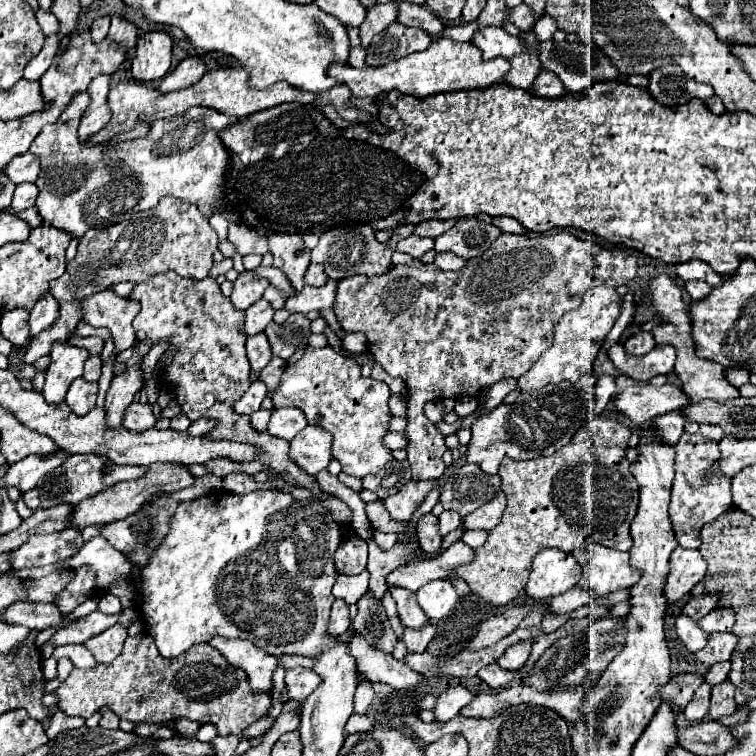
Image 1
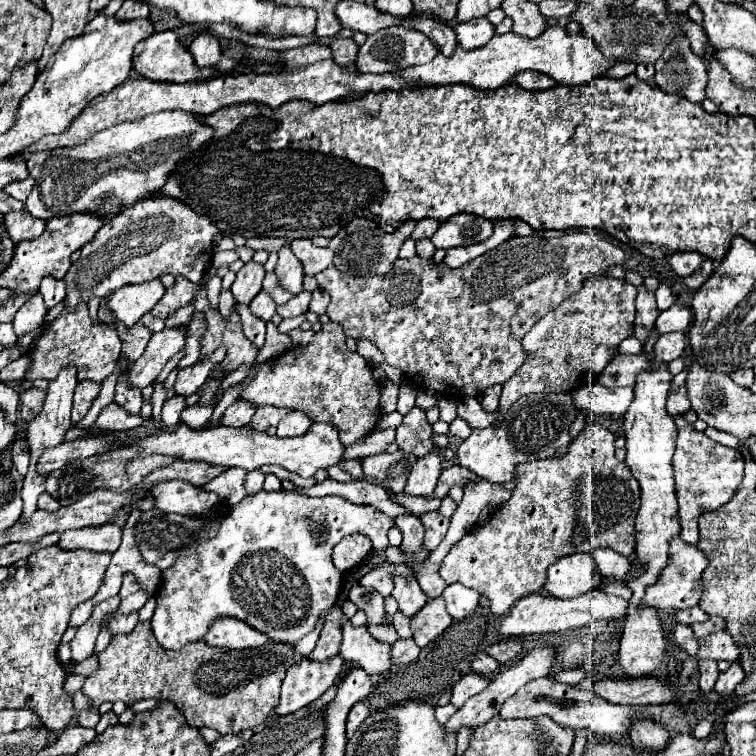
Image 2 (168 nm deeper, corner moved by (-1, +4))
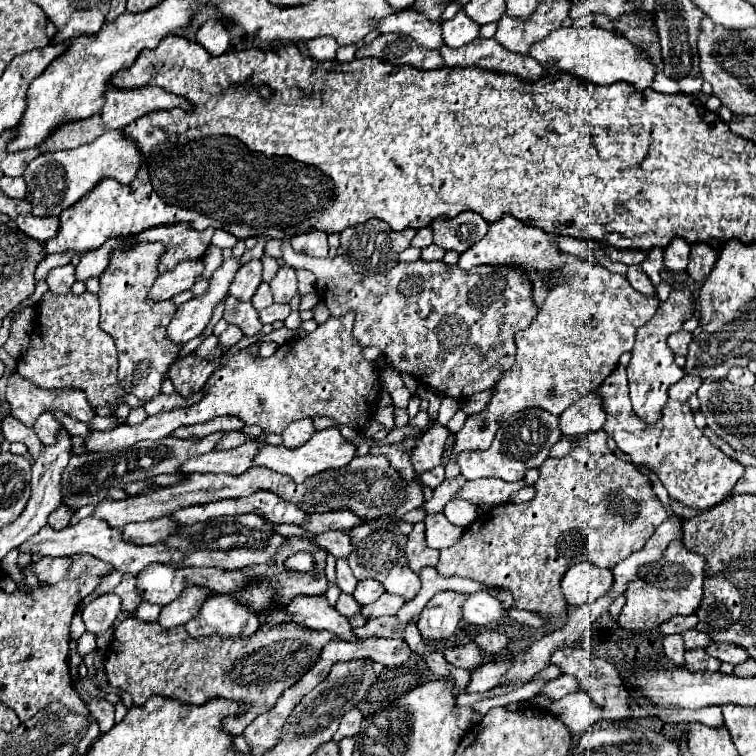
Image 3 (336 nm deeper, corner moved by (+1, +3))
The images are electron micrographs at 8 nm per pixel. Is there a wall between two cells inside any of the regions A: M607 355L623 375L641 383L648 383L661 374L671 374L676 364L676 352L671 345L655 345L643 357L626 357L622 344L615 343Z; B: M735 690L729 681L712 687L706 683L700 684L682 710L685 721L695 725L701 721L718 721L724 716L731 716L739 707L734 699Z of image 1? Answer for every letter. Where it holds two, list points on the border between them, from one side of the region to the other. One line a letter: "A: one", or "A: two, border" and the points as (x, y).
A: one
B: two, border (712, 687), (709, 693), (707, 719)

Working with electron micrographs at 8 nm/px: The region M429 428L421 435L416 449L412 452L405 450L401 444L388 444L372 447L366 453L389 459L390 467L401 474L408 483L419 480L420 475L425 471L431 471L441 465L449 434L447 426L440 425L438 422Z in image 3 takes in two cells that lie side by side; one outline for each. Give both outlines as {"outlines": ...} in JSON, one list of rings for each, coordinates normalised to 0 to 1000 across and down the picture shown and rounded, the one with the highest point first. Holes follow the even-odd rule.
{"outlines":[[[[577,558],[570,562],[566,570],[557,575],[550,594],[544,598],[544,611],[549,623],[549,635],[554,635],[556,628],[562,623],[570,623],[574,618],[583,615],[587,590],[594,569],[591,563]]],[[[513,587],[489,593],[485,601],[509,604],[515,607],[516,618],[540,639],[549,635],[549,623],[544,611],[544,598],[538,597],[530,587]]]]}

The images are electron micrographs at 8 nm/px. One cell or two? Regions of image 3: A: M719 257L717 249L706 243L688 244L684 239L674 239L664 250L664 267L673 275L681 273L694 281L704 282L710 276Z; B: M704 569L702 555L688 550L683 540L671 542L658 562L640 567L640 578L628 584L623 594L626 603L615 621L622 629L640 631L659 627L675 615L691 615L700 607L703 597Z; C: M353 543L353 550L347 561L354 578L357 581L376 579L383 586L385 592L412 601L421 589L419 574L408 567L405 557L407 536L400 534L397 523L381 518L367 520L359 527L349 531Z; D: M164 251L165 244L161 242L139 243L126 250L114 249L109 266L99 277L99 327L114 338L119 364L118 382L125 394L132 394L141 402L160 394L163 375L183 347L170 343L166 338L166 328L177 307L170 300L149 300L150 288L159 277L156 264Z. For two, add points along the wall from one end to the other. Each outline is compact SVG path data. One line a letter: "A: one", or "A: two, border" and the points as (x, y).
A: two, border (691, 244), (689, 260), (684, 269), (684, 274)
B: one
C: one
D: one

